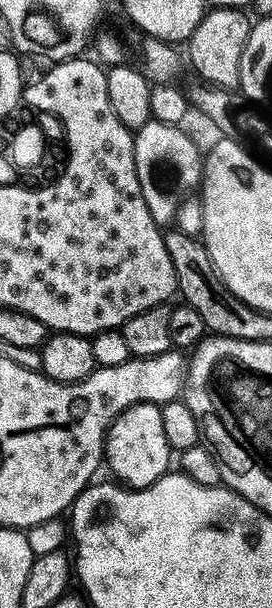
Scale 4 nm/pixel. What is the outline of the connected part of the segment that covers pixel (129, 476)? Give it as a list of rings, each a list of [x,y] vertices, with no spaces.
[[[155,403],[136,405],[120,415],[108,431],[105,447],[107,467],[110,466],[113,477],[129,489],[145,490],[152,487],[171,469],[170,460],[174,452],[169,447],[166,432],[163,431],[162,408]]]

